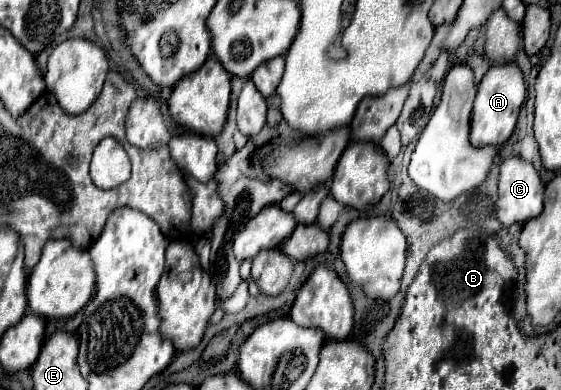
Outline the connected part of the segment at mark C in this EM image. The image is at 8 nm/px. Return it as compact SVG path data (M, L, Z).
M519 156L507 158L499 174L497 218L503 226L523 224L543 210L543 182L531 162Z

